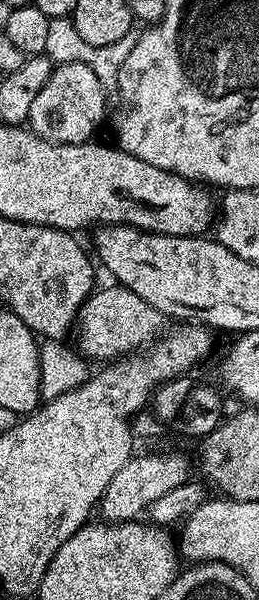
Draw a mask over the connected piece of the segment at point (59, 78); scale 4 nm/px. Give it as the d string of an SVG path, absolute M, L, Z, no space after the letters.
M62 63L54 66L51 77L31 104L28 130L52 143L88 143L94 138L97 126L105 115L107 92L99 85L99 77L87 65Z

